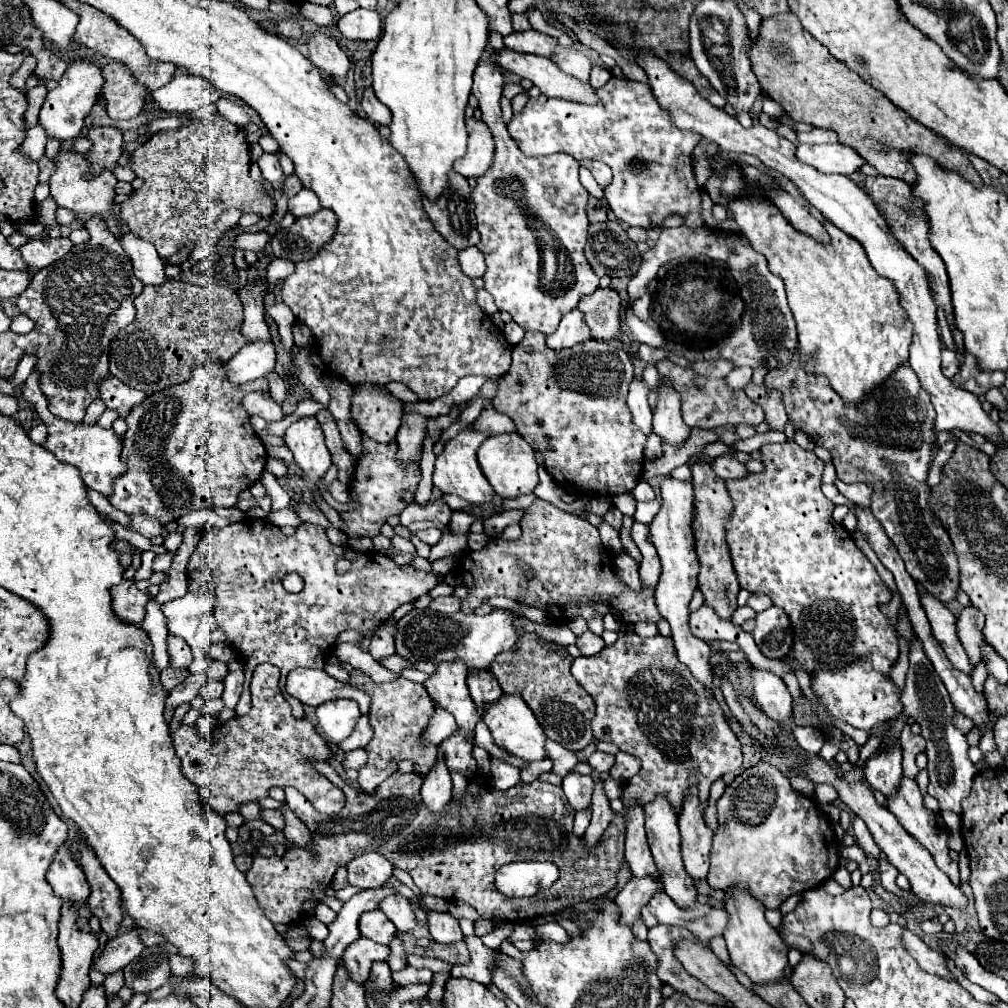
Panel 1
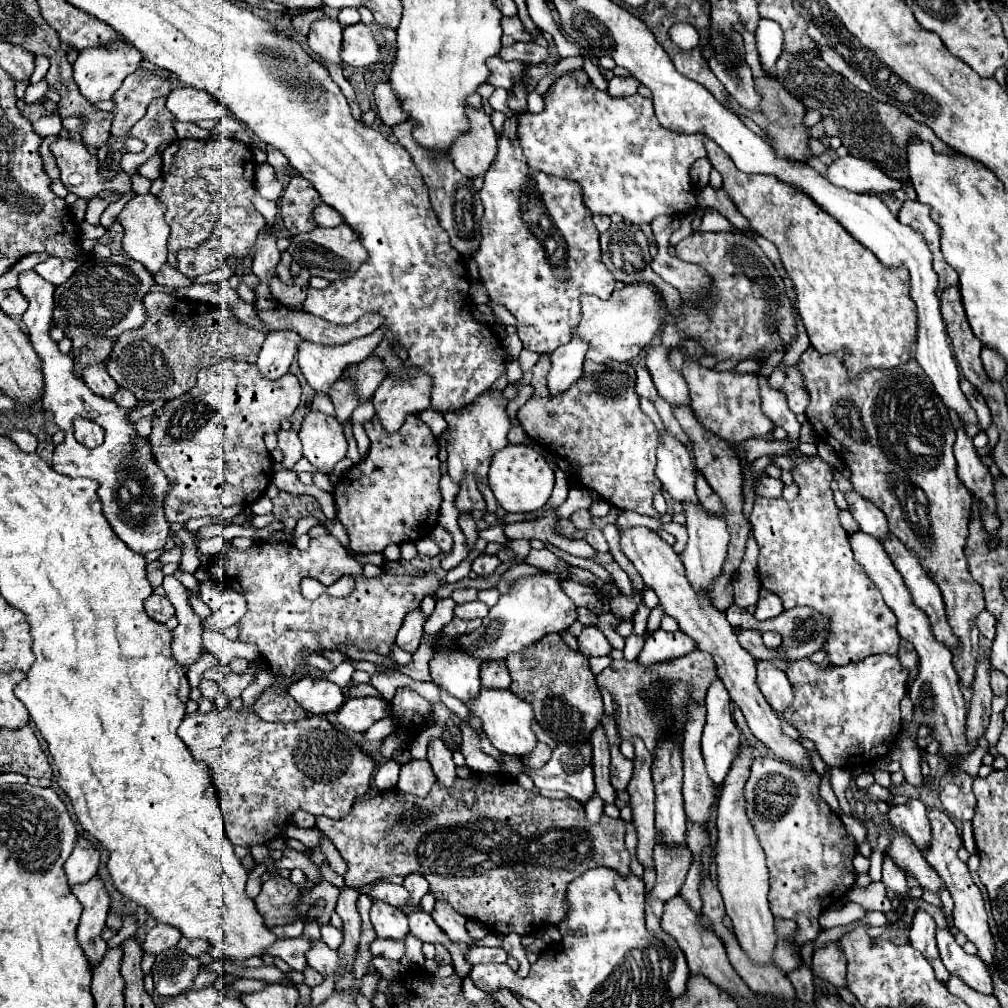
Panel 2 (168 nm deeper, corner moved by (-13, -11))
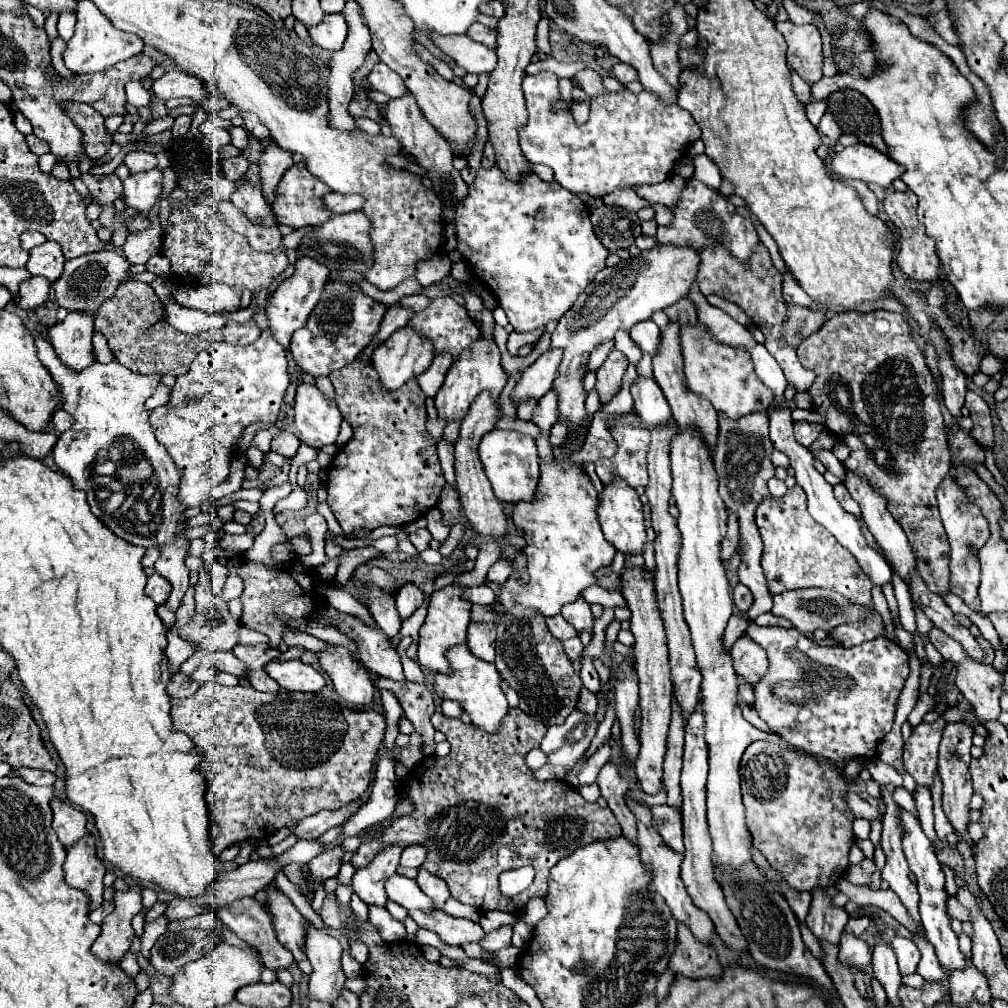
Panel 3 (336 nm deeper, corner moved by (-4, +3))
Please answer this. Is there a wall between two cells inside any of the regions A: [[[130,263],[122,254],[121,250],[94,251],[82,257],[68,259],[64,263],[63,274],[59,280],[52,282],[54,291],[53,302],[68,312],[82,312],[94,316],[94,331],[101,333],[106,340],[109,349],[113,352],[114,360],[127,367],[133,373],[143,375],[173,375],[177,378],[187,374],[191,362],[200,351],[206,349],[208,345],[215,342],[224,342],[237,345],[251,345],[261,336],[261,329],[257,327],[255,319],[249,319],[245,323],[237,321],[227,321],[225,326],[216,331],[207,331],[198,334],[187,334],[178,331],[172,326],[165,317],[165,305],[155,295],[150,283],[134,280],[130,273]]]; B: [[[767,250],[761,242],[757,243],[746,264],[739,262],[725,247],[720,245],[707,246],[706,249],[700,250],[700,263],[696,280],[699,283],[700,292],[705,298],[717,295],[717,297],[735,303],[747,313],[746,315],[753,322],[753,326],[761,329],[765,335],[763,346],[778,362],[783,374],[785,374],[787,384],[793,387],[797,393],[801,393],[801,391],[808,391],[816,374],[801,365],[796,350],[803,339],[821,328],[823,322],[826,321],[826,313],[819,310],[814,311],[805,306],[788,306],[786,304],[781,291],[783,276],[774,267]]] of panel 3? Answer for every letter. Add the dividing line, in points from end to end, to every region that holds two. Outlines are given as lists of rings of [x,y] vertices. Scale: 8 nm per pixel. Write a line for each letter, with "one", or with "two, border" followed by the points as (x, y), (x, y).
A: two, border (131, 276), (98, 308), (95, 315)
B: one

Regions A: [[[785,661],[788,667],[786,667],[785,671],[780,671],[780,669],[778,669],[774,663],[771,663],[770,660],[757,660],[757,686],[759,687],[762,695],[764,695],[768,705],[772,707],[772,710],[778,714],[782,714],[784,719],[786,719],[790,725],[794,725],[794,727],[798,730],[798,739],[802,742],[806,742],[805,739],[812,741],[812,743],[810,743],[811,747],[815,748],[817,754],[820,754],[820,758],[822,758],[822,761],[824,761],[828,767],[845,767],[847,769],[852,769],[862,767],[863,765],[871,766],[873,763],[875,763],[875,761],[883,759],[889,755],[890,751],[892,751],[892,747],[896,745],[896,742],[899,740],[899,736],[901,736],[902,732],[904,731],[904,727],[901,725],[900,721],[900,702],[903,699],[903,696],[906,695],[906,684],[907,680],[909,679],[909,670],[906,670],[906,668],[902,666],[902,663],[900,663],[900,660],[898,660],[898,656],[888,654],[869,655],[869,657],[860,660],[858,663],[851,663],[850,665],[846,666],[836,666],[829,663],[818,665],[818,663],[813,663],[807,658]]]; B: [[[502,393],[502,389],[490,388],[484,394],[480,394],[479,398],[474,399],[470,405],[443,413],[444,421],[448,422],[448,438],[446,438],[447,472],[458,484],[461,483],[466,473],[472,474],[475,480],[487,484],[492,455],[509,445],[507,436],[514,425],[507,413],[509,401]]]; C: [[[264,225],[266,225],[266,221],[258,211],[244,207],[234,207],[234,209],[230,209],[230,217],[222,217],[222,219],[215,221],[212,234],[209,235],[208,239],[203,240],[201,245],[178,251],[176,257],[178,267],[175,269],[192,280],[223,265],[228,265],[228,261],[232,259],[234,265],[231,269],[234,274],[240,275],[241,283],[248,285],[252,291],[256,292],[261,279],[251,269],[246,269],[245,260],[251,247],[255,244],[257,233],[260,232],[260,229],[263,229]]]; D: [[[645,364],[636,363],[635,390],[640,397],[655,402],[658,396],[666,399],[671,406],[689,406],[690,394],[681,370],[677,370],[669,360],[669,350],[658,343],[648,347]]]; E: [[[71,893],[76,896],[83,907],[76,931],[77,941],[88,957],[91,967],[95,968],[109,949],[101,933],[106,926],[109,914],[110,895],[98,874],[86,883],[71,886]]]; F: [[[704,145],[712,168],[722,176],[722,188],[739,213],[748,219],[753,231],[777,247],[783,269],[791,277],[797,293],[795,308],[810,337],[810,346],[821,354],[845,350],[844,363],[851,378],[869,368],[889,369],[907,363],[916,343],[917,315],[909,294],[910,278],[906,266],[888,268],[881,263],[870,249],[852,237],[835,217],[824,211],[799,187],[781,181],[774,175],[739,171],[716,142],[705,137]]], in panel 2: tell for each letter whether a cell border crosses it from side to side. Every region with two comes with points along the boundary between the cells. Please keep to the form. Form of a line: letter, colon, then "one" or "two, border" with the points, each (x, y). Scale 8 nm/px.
A: two, border (784, 671), (783, 673), (791, 687), (792, 699), (782, 713)
B: one
C: one
D: two, border (645, 364), (652, 380), (659, 395)
E: one
F: one

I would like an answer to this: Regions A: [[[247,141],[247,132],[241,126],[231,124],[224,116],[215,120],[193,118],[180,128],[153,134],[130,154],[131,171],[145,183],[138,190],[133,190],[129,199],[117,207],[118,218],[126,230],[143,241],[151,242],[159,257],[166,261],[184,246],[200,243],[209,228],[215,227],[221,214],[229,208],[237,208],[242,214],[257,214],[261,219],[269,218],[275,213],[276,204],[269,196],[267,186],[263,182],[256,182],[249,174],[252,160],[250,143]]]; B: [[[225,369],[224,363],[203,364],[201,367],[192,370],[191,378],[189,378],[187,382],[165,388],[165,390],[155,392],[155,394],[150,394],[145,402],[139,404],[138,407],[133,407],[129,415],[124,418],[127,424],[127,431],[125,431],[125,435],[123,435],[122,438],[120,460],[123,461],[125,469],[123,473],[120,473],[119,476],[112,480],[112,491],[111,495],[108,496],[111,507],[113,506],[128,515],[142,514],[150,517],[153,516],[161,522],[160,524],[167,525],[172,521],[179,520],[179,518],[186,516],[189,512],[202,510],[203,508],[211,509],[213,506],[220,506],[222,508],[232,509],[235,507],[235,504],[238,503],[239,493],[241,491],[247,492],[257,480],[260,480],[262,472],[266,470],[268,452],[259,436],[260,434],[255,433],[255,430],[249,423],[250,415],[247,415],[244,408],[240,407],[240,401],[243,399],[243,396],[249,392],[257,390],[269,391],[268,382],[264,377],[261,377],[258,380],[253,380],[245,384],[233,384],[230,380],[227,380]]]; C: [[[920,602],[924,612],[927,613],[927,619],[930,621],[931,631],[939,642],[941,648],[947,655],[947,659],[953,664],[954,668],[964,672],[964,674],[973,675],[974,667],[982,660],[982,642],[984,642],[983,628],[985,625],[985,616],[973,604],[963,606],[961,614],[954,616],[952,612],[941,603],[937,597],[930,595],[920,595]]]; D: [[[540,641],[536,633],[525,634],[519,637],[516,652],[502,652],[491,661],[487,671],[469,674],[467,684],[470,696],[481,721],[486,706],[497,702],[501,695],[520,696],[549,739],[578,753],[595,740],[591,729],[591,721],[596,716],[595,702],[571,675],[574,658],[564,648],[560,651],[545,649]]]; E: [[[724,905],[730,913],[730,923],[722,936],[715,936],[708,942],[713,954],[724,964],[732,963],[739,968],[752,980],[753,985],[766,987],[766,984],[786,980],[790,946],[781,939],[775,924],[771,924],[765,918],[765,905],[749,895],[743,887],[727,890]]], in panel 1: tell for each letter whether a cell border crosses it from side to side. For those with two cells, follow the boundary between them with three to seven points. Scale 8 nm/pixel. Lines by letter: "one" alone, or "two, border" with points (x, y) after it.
A: one
B: one
C: two, border (956, 617), (955, 631), (957, 637), (964, 651), (969, 656), (969, 661), (974, 666)
D: two, border (489, 669), (496, 682), (503, 694)
E: two, border (722, 934), (726, 948), (731, 962)

